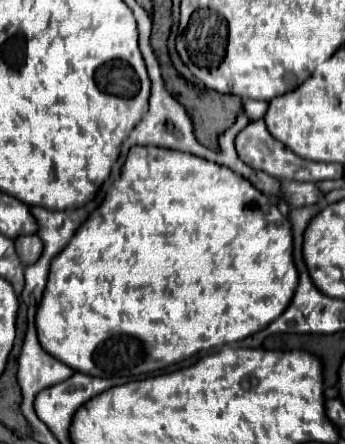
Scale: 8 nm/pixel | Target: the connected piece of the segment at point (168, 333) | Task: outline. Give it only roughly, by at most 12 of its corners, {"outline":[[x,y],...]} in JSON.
{"outline":[[131,147],[49,265],[51,357],[137,377],[265,329],[289,219]]}

